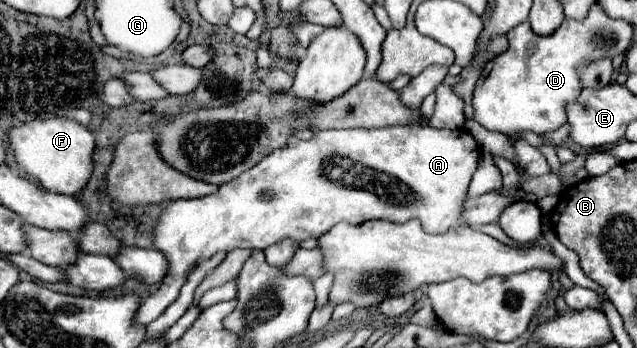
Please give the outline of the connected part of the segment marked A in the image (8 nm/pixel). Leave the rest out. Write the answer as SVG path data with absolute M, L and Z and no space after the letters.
M391 126L391 128L377 128L377 130L321 130L321 132L315 132L315 136L309 140L309 142L297 142L293 146L285 146L285 148L279 148L275 152L271 152L267 158L263 158L257 166L253 166L251 170L247 170L245 174L241 174L239 178L219 186L219 192L217 194L211 194L211 196L203 196L203 198L193 198L193 200L173 200L169 202L161 214L159 214L159 220L157 220L157 226L153 230L153 246L165 254L165 258L169 258L169 270L159 286L159 290L155 294L151 294L139 308L137 312L137 324L141 326L147 326L149 322L157 319L165 308L177 300L179 296L179 290L181 286L185 284L187 280L187 274L203 260L211 258L213 254L217 252L231 252L235 248L257 248L257 250L265 250L267 246L271 244L277 244L285 238L293 238L293 240L307 240L309 236L321 236L325 234L325 230L331 230L335 224L339 222L349 222L349 224L361 224L361 222L367 222L367 220L391 220L391 222L409 222L409 220L421 220L421 224L425 226L425 230L433 232L433 234L439 234L439 232L447 232L449 228L453 226L459 226L461 224L461 210L463 210L463 200L465 200L465 194L467 194L467 186L471 182L471 176L477 168L477 160L479 160L479 144L475 142L475 138L467 132L467 130L437 130L437 128L429 128L429 126Z

